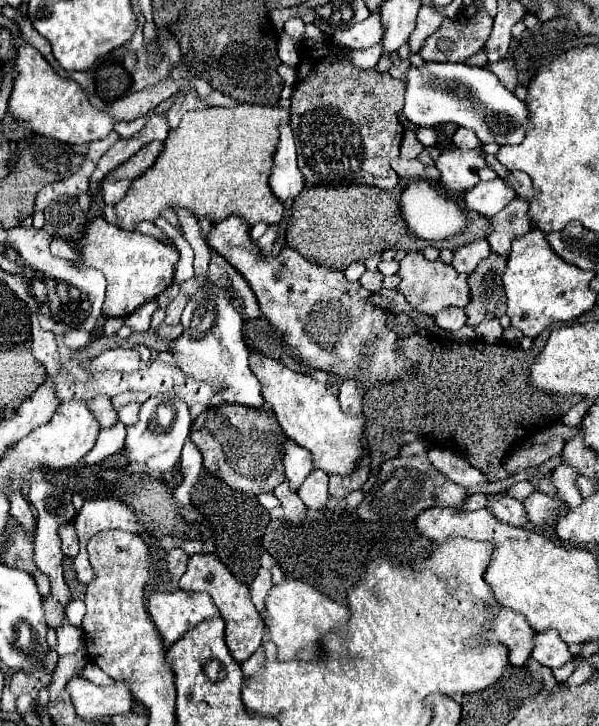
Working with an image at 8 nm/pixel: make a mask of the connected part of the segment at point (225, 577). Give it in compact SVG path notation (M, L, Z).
M197 553L191 555L187 571L183 573L183 577L179 579L179 587L183 591L209 591L209 595L213 597L215 605L221 611L221 617L225 621L225 635L227 635L227 647L233 655L233 659L237 659L239 663L247 661L261 645L263 639L263 619L259 615L259 611L255 609L251 595L249 595L249 587L239 583L231 571L217 559L217 555L213 553Z

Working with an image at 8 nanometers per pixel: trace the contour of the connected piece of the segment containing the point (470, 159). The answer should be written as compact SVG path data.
M477 147L473 151L461 151L461 149L443 151L435 161L435 165L441 173L439 183L443 185L443 189L449 195L461 195L481 181L477 173L487 163L483 159L481 147Z

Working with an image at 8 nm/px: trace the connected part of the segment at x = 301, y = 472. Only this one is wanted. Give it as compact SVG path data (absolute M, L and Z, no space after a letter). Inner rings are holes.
M293 441L285 443L285 455L283 455L283 465L285 465L285 475L291 483L291 487L297 491L305 477L313 471L313 461L311 453L303 447L299 447Z

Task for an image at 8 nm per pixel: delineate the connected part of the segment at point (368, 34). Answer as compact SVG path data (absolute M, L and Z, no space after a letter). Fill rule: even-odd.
M371 13L365 21L351 25L349 29L337 31L333 35L335 43L347 49L365 49L365 47L373 47L377 43L381 43L385 29L381 27L379 21L379 13Z

